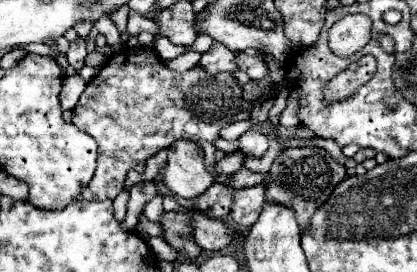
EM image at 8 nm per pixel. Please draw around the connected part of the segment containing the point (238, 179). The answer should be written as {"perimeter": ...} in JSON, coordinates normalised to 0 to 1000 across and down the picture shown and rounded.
{"perimeter":[[[583,603],[576,621],[559,643],[556,658],[540,676],[556,684],[564,699],[573,699],[580,691],[604,688],[631,669],[638,647],[640,640],[602,632]]]}

